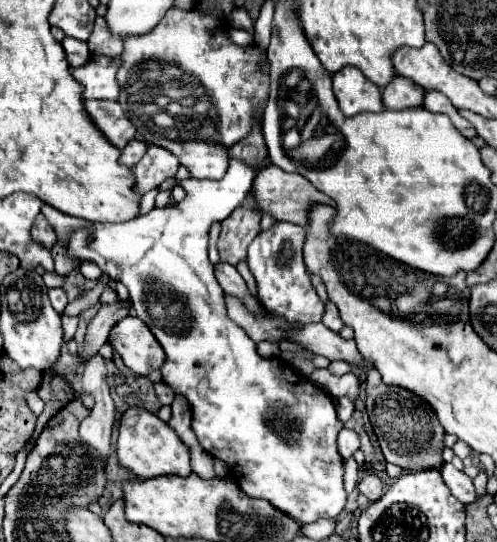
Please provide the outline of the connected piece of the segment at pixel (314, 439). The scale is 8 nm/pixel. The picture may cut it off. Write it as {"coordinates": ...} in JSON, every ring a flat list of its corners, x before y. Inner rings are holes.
{"coordinates":[[230,161,230,167,228,167,224,179,218,179,218,181,210,181,210,179,177,180,176,184,186,189,186,199,184,201,172,203,170,207,164,207,164,209,156,209,154,207,150,213,140,215,140,217,130,219,130,221,124,221,124,223,94,223,92,227,80,229,80,231,72,233,72,237,70,237,68,255,78,257,80,261,86,261,86,259,96,261,100,265,100,269,108,277,118,279,118,281,122,281,128,287,130,299,132,299,132,309,150,327,150,331,154,333,154,337,158,339,158,343,162,345,162,349,166,353,166,359,164,359,164,363,160,367,162,381,166,385,170,385,174,389,174,393,184,395,188,399,190,407,192,407,192,429,194,429,202,449,208,451,212,457,216,457,216,459,220,459,220,461,224,461,228,465,230,475,238,481,238,485,242,487,242,491,246,495,270,501,282,513,290,515,292,519,296,519,300,523,314,523,314,521,318,521,322,517,336,517,344,509,344,505,346,505,346,493,344,493,344,487,342,487,342,475,344,475,344,471,342,471,342,457,340,457,340,453,336,449,336,437,338,437,338,431,342,429,342,423,336,417,336,403,324,389,314,387,308,379,294,377,294,371,278,358,265,359,258,355,256,343,232,319,228,319,226,307,224,307,224,291,218,285,216,277,214,277,214,265,208,261,208,231,210,231,210,225,214,221,224,221,236,207,240,207,244,203,246,193,250,191,256,173,258,173,258,169,252,169,246,163,242,163,242,161]]}

